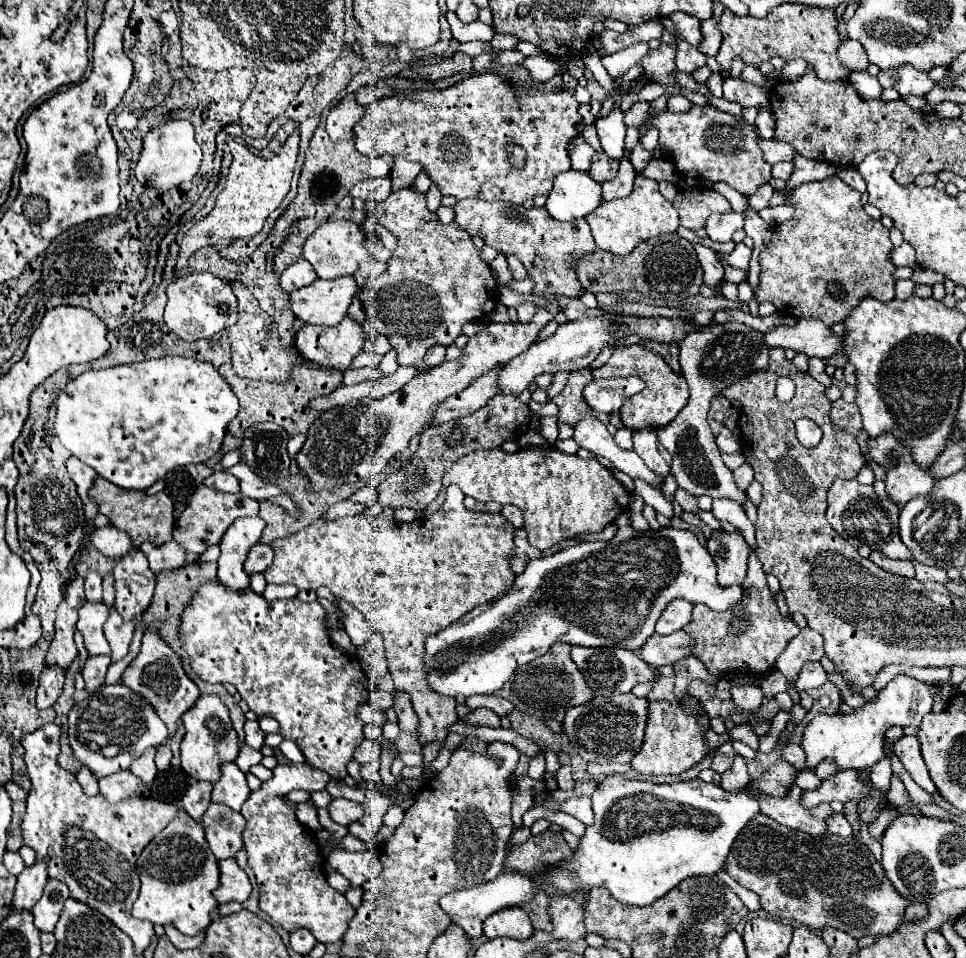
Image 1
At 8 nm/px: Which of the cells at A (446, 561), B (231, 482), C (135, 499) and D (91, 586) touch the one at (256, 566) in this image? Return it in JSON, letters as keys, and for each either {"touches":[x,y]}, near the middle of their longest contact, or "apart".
{"A":{"touches":[272,559]},"B":"apart","C":"apart","D":"apart"}

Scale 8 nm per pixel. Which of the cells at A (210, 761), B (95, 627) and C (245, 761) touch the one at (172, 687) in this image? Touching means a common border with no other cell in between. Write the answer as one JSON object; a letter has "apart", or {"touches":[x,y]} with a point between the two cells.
{"A":{"touches":[190,707]},"B":"apart","C":"apart"}

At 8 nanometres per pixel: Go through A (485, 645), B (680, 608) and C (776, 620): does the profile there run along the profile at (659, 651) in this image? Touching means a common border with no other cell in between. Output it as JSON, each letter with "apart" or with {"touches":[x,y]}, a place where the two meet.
{"A":{"touches":[646,641]},"B":{"touches":[667,634]},"C":{"touches":[692,640]}}

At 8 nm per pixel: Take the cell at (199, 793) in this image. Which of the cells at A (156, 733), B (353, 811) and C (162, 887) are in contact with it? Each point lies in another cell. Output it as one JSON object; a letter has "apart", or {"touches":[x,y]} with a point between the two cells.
{"A":"apart","B":"apart","C":{"touches":[188,814]}}

